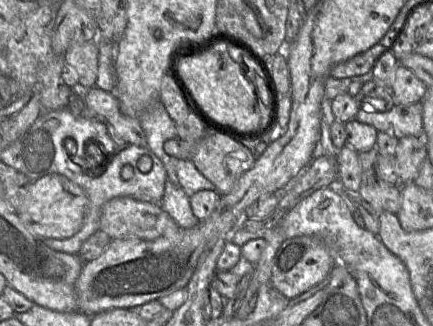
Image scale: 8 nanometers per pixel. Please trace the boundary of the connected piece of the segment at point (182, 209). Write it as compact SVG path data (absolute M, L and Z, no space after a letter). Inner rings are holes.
M166 180L161 201L154 204L159 204L182 229L193 228L201 222L192 212L189 196L169 180Z

